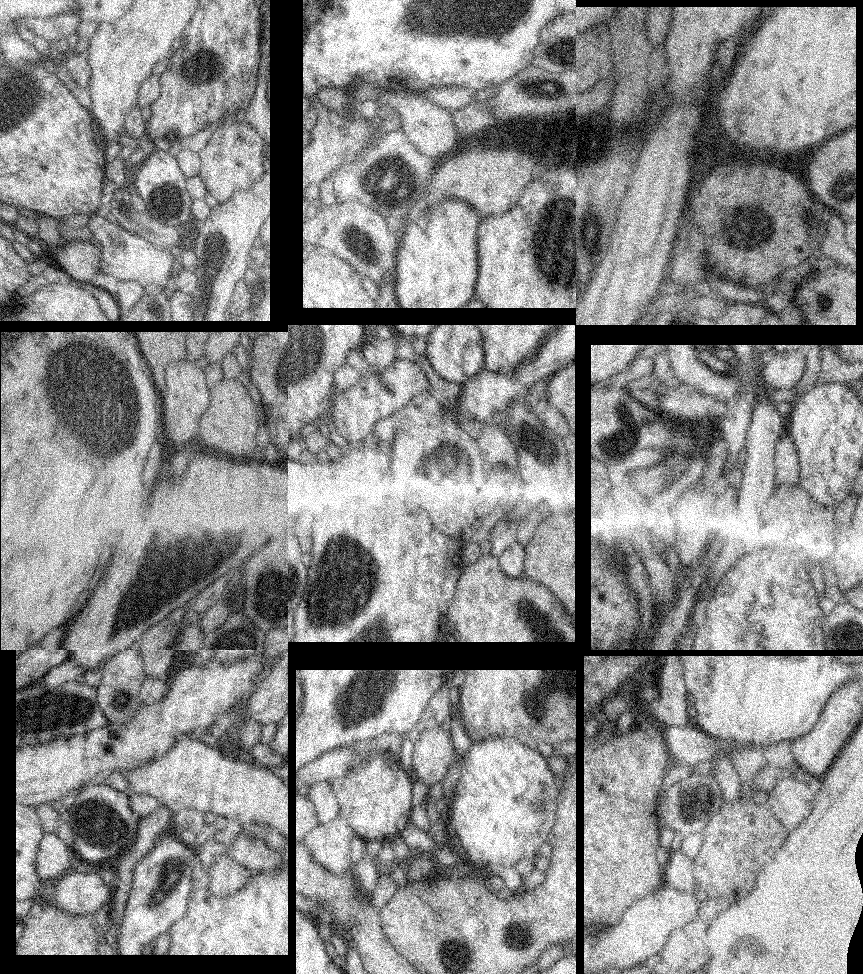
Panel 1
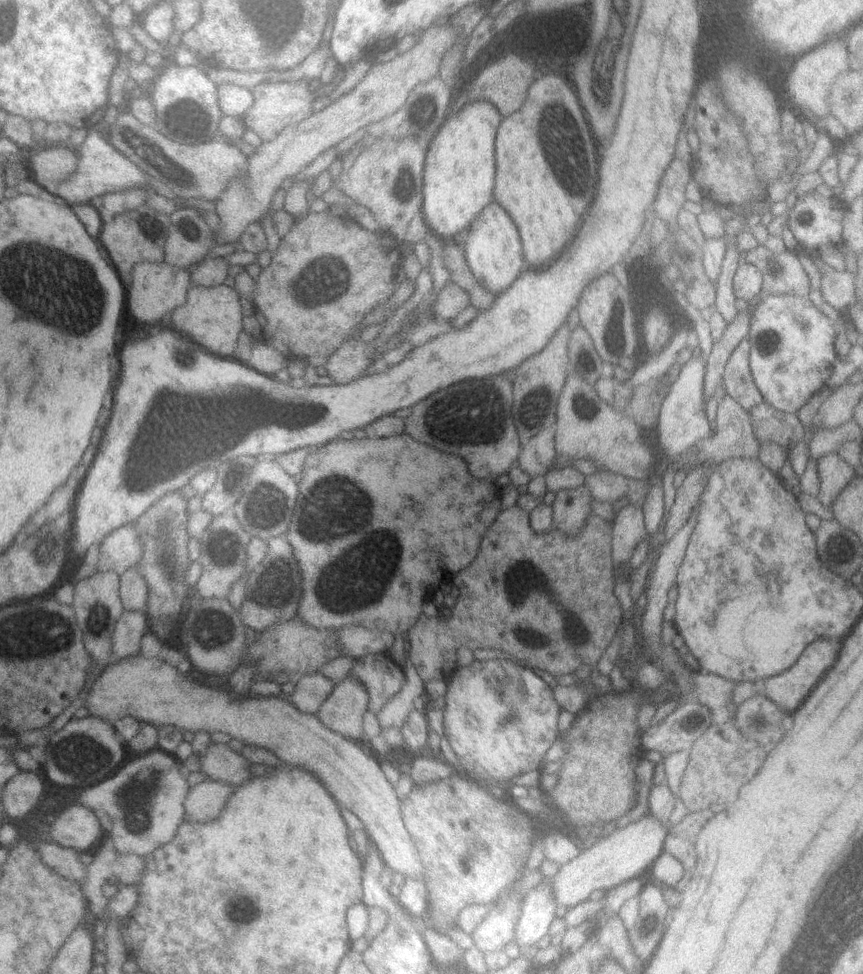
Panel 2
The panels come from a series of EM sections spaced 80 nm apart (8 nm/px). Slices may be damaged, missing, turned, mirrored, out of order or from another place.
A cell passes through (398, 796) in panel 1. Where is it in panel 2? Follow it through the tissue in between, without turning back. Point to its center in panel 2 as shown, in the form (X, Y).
(379, 677)

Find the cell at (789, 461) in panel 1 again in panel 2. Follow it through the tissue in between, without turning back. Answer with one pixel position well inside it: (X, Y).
(736, 379)

